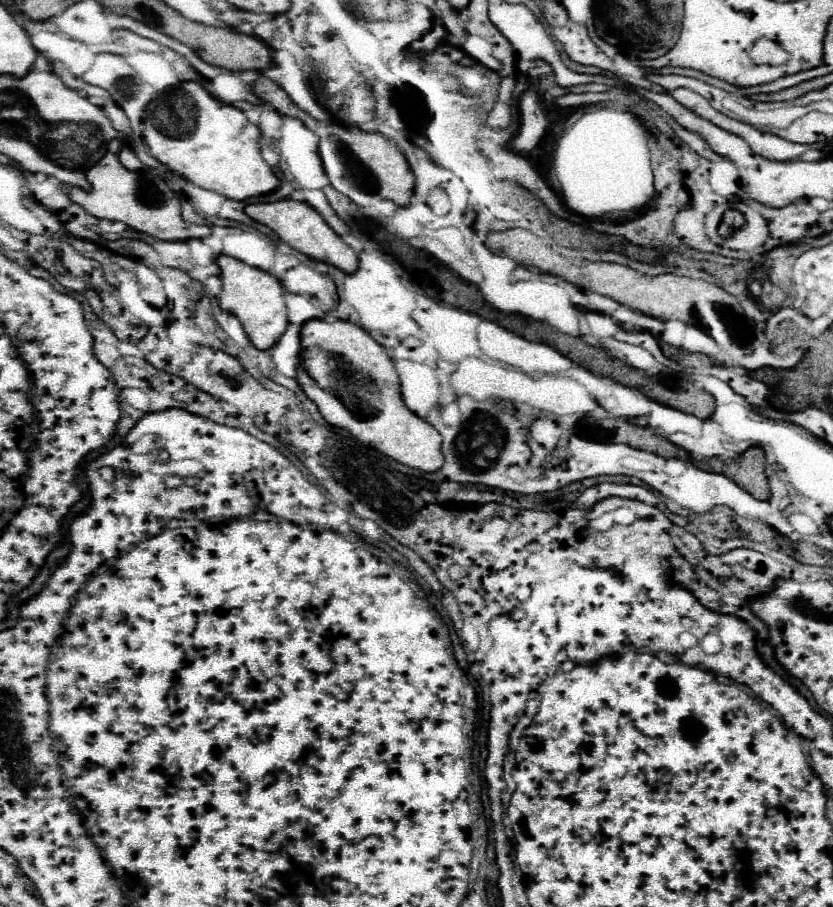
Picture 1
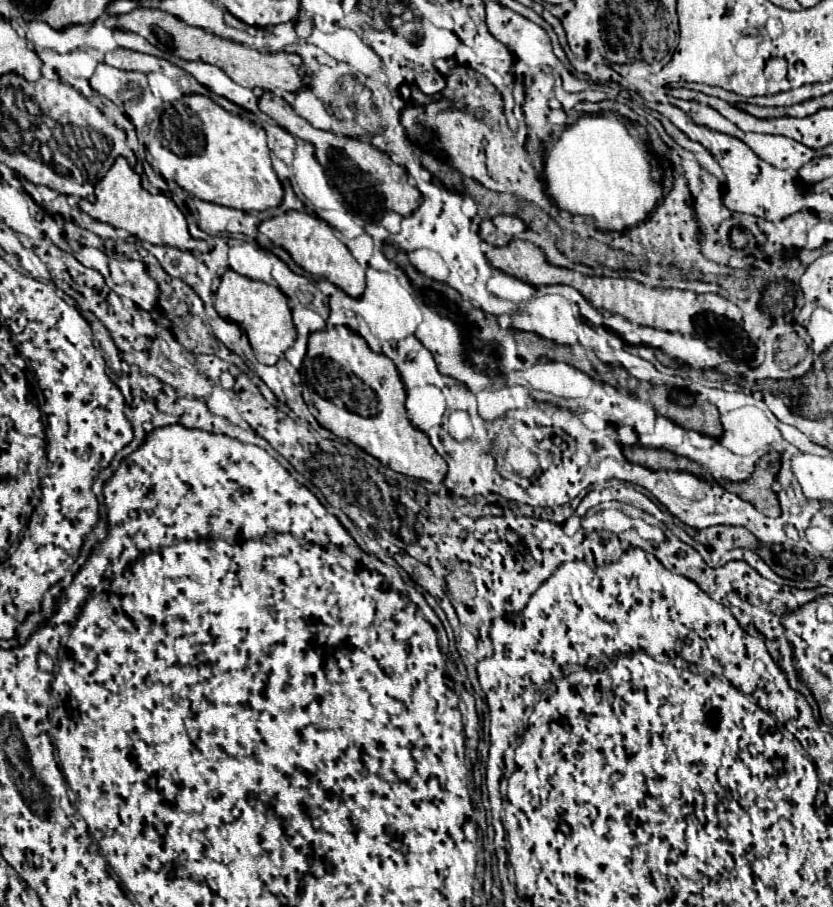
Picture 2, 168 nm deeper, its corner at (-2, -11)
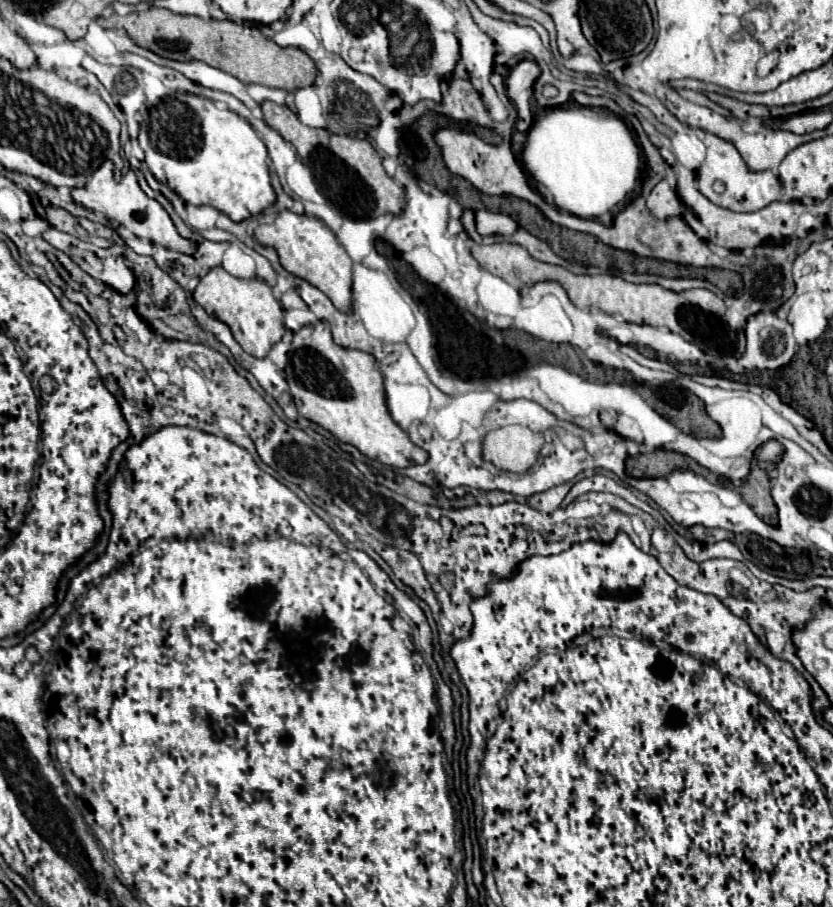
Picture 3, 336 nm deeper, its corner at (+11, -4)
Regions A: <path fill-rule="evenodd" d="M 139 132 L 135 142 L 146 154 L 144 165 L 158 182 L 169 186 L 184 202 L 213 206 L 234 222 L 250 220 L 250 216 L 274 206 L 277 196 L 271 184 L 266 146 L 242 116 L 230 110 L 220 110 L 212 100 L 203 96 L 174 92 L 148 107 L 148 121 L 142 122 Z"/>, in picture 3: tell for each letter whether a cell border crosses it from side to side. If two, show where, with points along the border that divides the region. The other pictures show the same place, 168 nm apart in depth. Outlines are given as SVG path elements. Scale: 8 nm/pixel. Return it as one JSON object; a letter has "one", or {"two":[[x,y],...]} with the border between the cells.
{"A":"one"}

